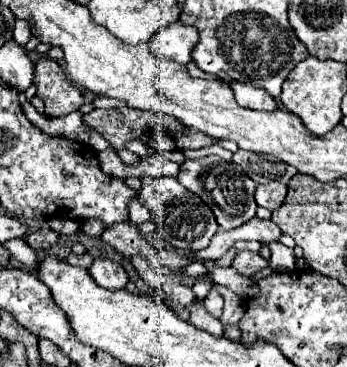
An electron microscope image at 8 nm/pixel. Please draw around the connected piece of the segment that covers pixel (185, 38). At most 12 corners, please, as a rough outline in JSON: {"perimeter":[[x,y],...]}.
{"perimeter":[[172,22],[152,36],[160,58],[188,64],[196,30]]}

